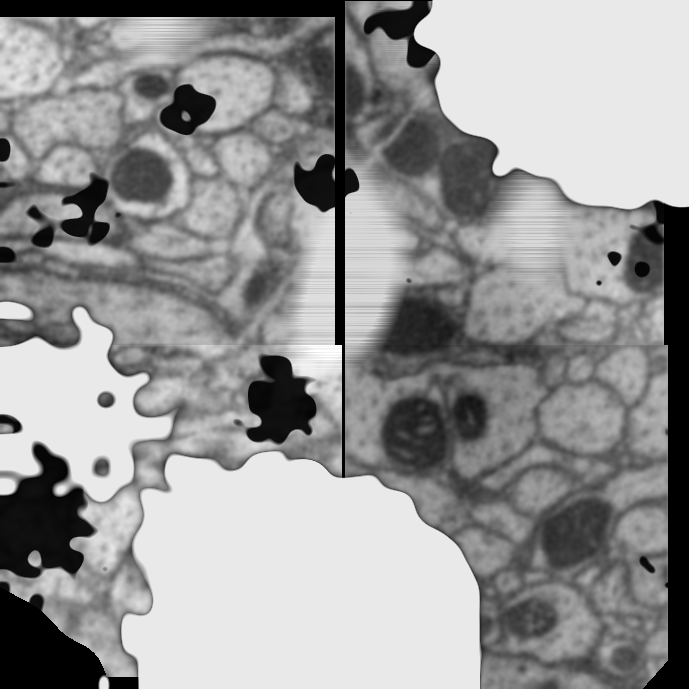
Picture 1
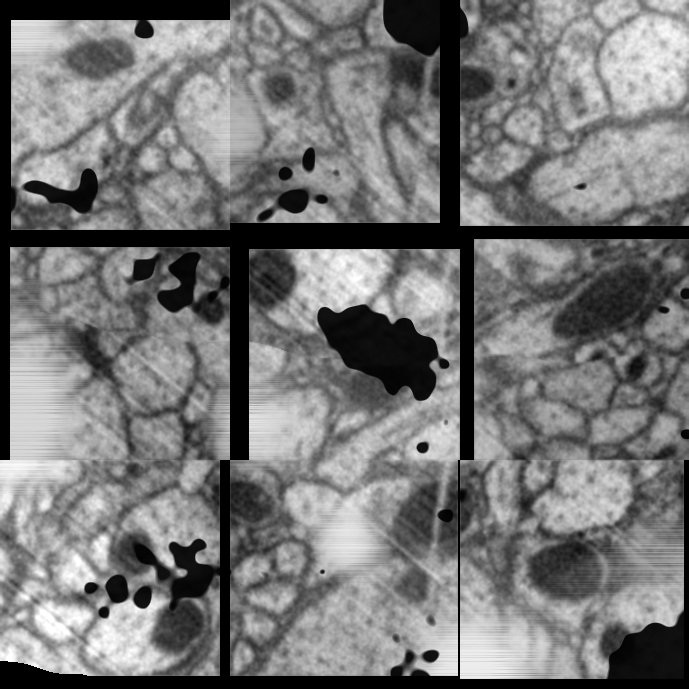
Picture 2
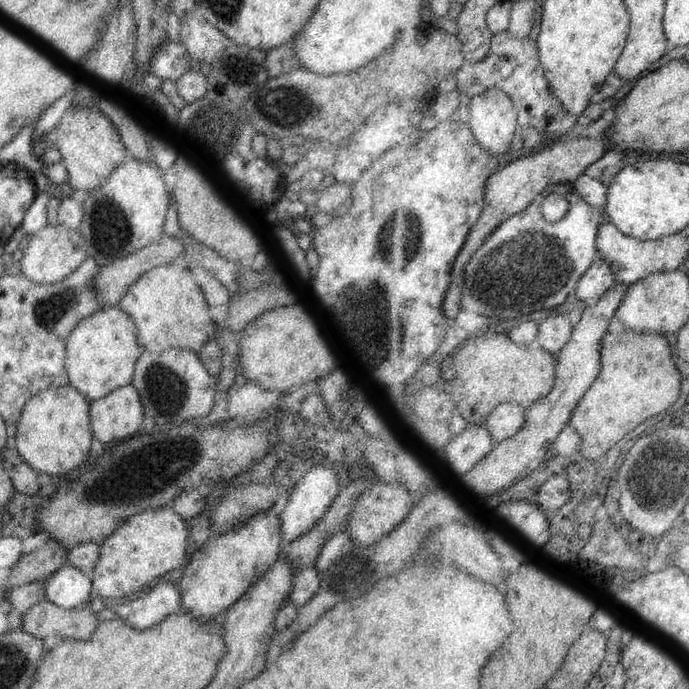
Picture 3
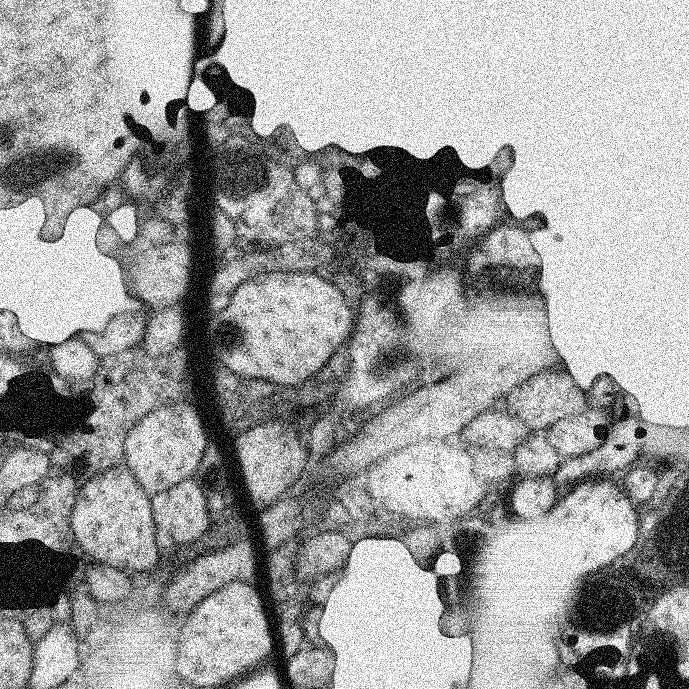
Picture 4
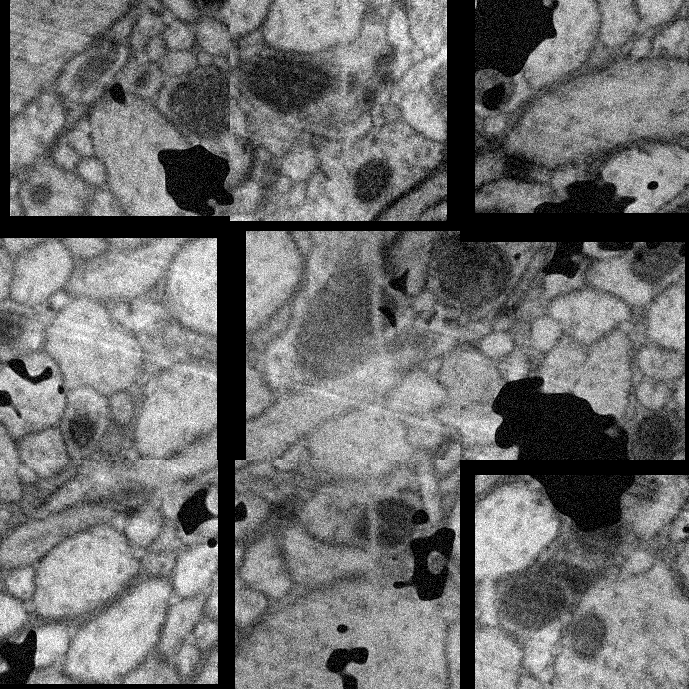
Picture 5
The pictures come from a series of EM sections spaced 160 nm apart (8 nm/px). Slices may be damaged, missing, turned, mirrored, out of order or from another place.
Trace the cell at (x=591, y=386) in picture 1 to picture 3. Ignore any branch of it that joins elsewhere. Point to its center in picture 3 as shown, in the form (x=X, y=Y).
(x=100, y=352)

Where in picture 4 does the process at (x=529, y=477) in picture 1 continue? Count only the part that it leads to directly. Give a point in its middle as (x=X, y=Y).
(x=170, y=327)

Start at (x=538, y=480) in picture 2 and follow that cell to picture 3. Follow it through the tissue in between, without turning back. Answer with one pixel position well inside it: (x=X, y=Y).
(x=467, y=450)

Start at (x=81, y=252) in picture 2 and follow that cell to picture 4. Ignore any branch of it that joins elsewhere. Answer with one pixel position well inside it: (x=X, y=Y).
(x=71, y=359)

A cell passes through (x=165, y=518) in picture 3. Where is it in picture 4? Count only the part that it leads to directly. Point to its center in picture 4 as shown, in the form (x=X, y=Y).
(x=234, y=628)

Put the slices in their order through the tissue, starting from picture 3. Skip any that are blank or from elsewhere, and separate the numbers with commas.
3, 5, 4, 2, 1

